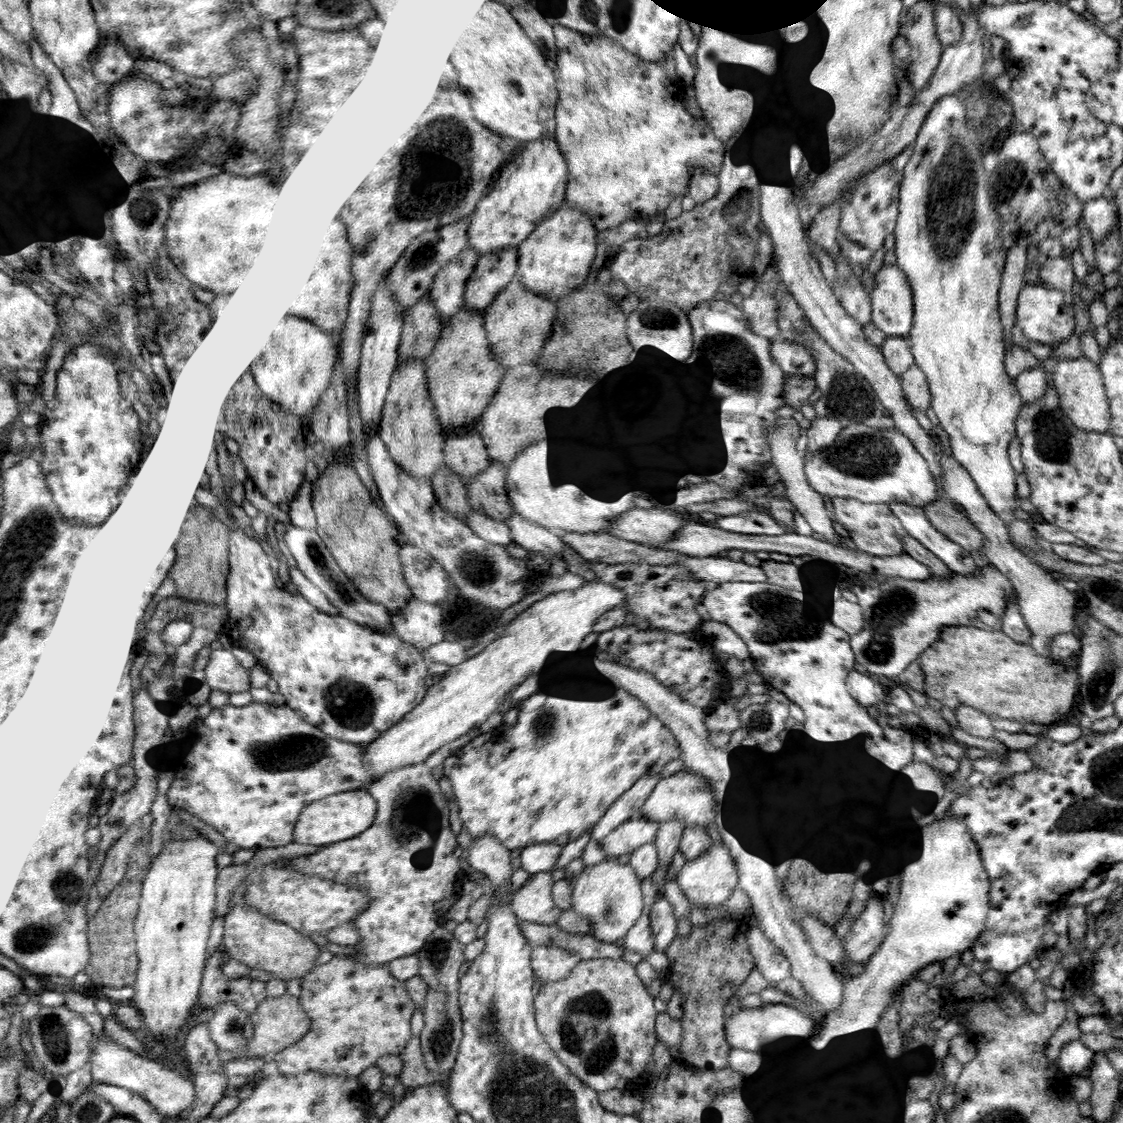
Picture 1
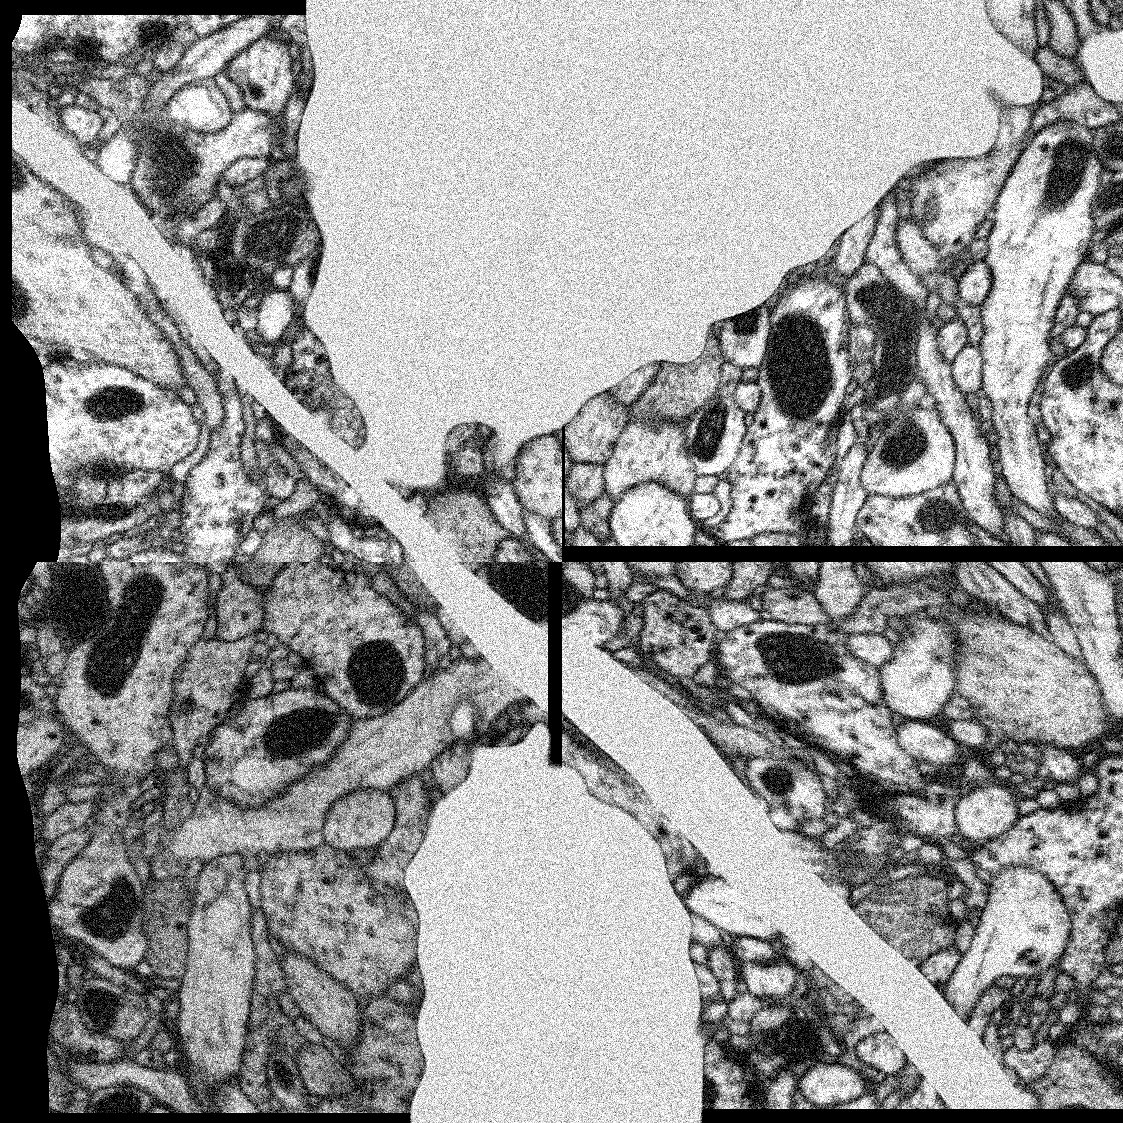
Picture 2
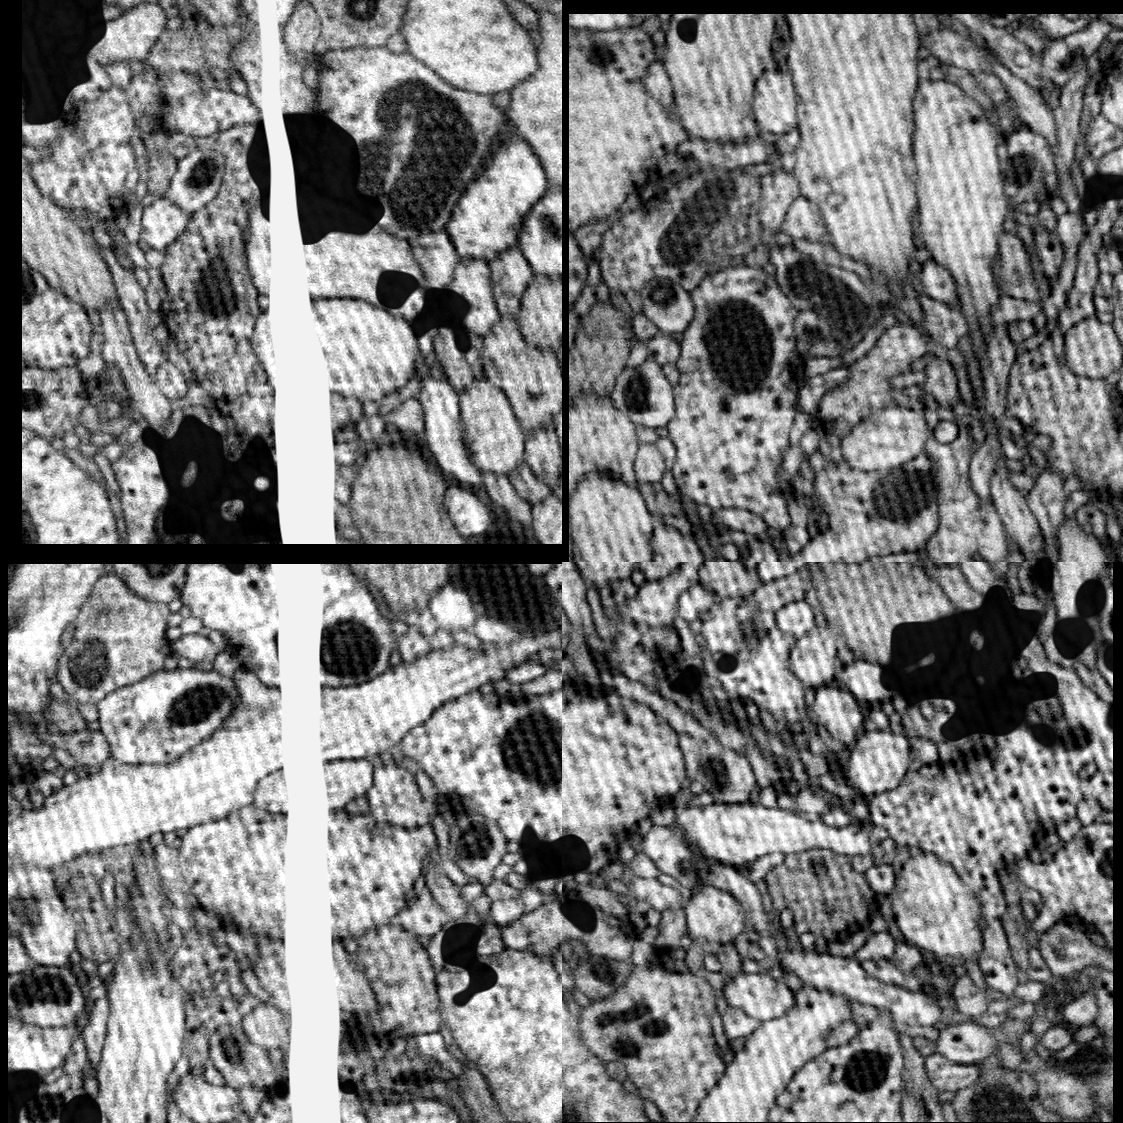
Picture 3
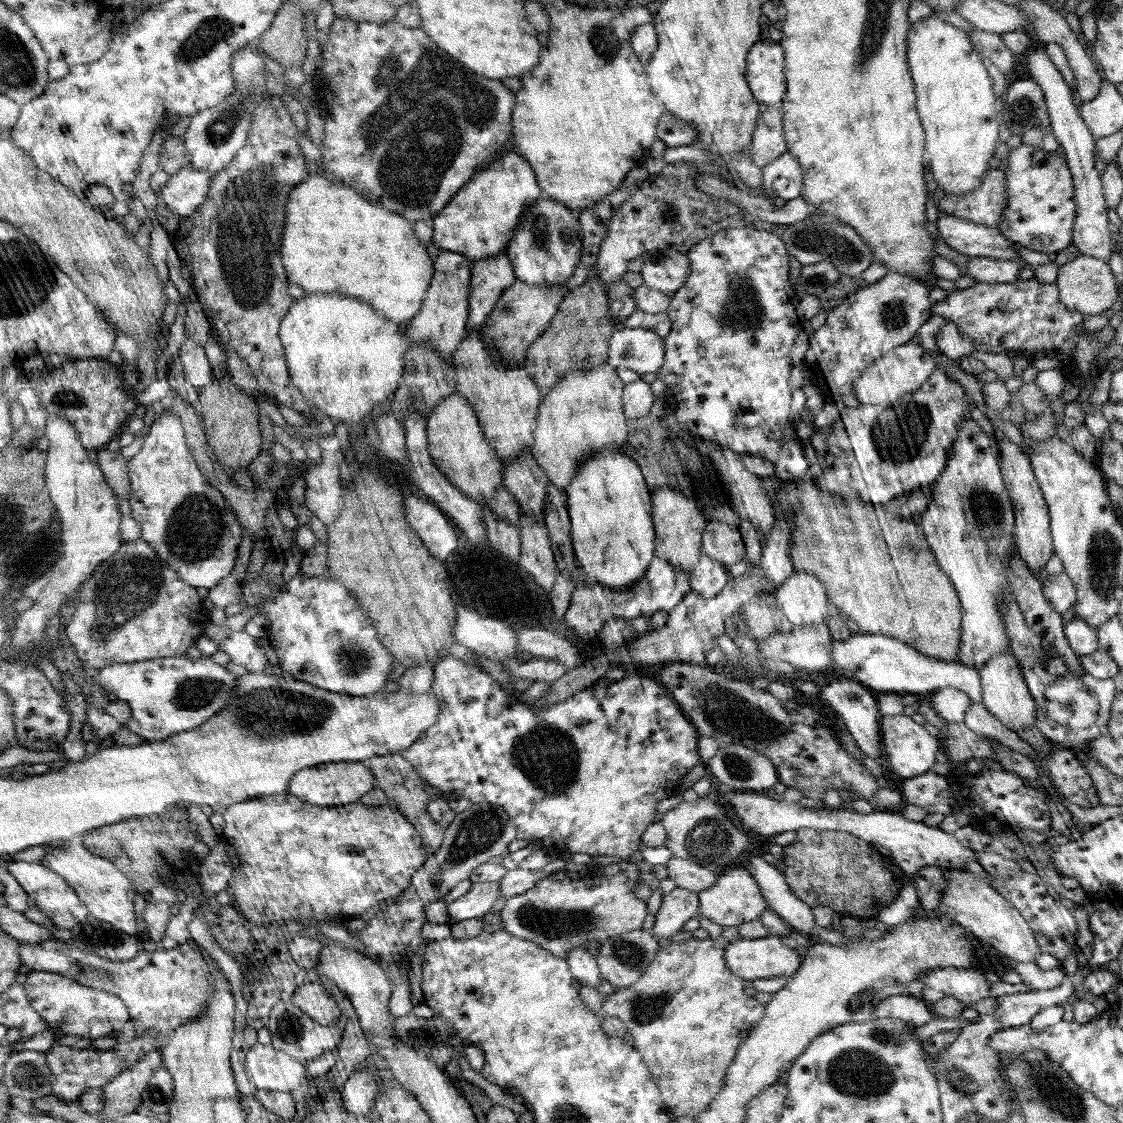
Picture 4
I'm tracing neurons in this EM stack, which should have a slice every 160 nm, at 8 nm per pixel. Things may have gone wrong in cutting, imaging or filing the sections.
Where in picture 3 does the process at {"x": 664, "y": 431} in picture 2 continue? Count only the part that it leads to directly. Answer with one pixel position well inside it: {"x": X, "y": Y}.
{"x": 592, "y": 435}

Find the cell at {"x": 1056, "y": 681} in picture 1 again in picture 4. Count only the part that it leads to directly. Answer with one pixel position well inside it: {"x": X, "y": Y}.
{"x": 882, "y": 574}

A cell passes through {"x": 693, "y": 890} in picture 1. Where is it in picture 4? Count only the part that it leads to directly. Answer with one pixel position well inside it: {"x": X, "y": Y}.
{"x": 734, "y": 901}

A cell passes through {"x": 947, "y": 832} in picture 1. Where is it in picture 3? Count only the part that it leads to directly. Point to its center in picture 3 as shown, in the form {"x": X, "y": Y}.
{"x": 933, "y": 908}

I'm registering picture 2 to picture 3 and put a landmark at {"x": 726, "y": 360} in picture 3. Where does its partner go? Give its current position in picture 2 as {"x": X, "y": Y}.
{"x": 790, "y": 399}

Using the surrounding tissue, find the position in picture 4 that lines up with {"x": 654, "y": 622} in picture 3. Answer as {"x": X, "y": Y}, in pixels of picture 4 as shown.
{"x": 667, "y": 596}

